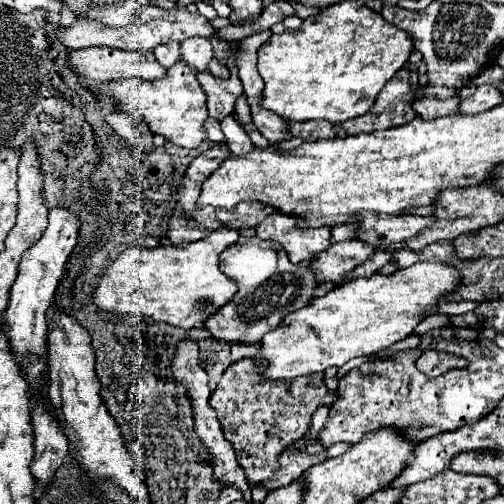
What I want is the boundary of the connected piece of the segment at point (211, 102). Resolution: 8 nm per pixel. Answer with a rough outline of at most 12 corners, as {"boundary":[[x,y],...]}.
{"boundary":[[198,72],[212,118],[222,120],[242,94],[238,74],[228,80]]}

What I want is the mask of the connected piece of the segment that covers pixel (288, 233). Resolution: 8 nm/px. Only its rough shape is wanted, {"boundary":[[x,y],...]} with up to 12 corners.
{"boundary":[[270,214],[256,236],[278,242],[292,264],[330,244],[330,228],[298,228],[298,218]]}

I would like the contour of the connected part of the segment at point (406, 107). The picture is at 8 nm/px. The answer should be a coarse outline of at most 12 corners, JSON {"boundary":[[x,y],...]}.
{"boundary":[[408,70],[376,96],[374,108],[342,126],[362,134],[402,126],[416,116]]}

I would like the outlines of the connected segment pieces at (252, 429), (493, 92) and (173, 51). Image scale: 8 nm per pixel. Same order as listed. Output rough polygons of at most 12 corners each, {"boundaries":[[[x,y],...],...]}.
{"boundaries":[[[230,364],[210,406],[250,484],[336,392]],[[478,86],[458,104],[458,114],[478,114],[502,104],[492,86]],[[160,44],[154,56],[164,68],[178,62],[180,44]]]}

